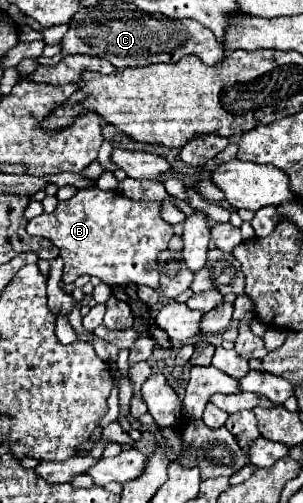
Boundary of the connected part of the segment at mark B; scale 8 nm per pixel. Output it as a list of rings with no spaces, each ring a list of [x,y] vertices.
[[[98,187],[80,189],[72,199],[60,201],[52,213],[42,213],[30,219],[30,227],[26,227],[28,235],[46,237],[58,249],[64,259],[64,277],[66,285],[74,283],[80,275],[96,275],[102,283],[120,285],[120,283],[136,283],[158,289],[158,253],[168,247],[174,231],[172,225],[160,217],[160,203],[156,201],[132,201],[124,197],[120,191],[102,191]]]

